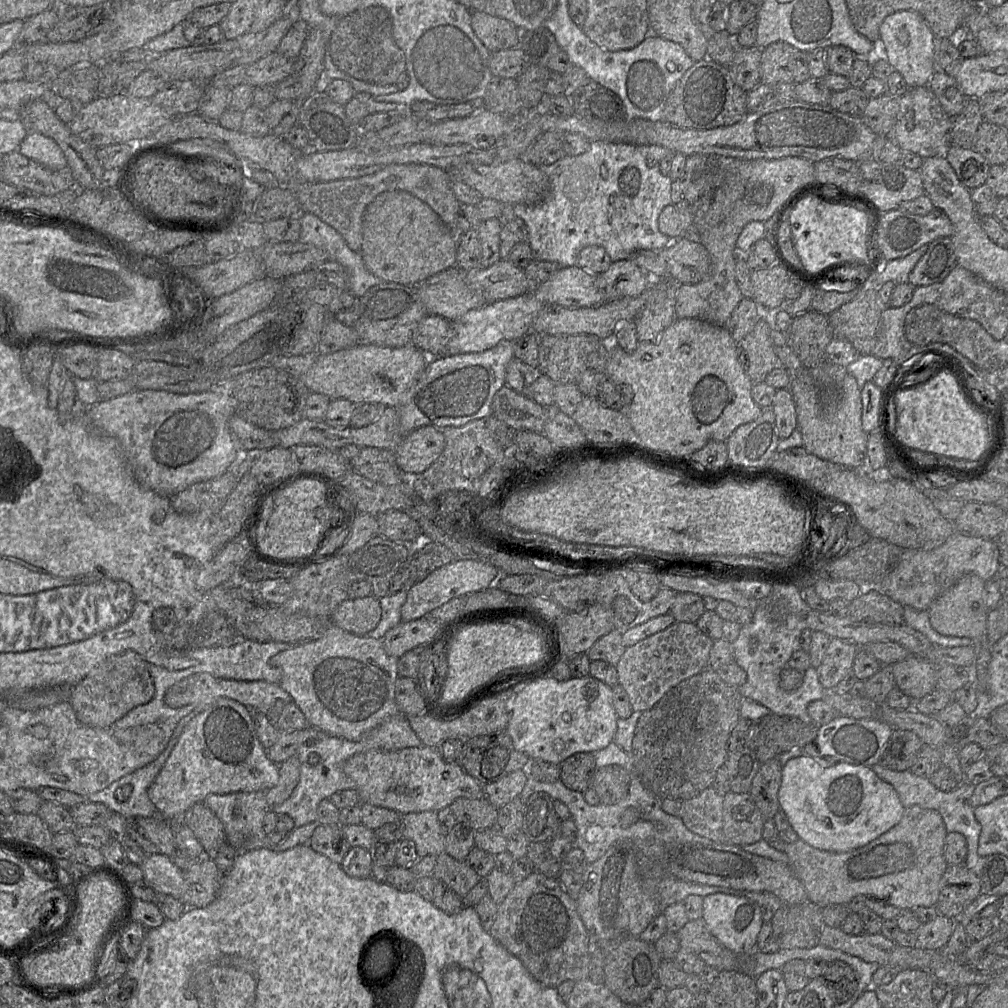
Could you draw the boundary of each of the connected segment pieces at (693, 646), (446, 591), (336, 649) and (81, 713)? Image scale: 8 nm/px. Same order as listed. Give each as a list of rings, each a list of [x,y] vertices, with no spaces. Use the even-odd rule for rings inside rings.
[[[675,621],[665,630],[627,647],[615,667],[618,684],[627,693],[633,711],[651,709],[673,687],[705,670],[713,644],[695,623]]]
[[[458,560],[446,564],[432,573],[423,581],[413,585],[407,592],[401,608],[401,621],[408,622],[426,617],[434,609],[457,597],[469,597],[473,593],[484,590],[499,578],[499,569],[486,561]]]
[[[335,625],[316,639],[293,645],[270,659],[273,667],[281,670],[280,686],[290,694],[305,715],[310,726],[322,732],[350,741],[359,741],[385,719],[398,714],[395,702],[399,658],[389,655],[381,639],[357,636]]]
[[[127,650],[110,657],[73,688],[65,689],[78,720],[90,727],[106,728],[133,708],[148,703],[155,693],[151,665],[137,652]]]

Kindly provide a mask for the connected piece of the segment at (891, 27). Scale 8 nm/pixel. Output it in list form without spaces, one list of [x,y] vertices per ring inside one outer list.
[[[901,10],[888,15],[879,29],[884,57],[899,72],[910,89],[928,86],[936,71],[937,39],[926,20],[917,12]]]

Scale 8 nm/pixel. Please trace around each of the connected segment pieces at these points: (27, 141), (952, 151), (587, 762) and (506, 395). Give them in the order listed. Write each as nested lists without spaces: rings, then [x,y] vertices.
[[[40,133],[28,134],[17,151],[53,170],[68,167],[65,155],[59,145],[53,139]]]
[[[948,146],[944,156],[967,189],[973,190],[986,183],[991,165],[974,148]]]
[[[576,753],[560,764],[560,781],[570,790],[584,793],[592,786],[597,770],[594,755]]]
[[[504,385],[495,394],[493,416],[515,431],[543,433],[551,417],[551,409]]]

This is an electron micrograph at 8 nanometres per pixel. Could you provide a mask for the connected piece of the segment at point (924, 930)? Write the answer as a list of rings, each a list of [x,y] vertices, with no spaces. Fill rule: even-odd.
[[[938,915],[934,920],[922,923],[916,930],[917,946],[927,950],[942,950],[953,933],[956,919]]]

